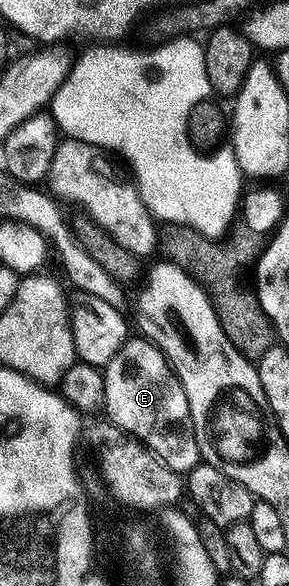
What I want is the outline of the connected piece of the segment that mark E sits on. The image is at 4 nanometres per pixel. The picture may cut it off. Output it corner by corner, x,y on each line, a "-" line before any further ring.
120,355
103,370
103,412
108,413
107,420
111,424
143,443
159,461
166,463
166,467
186,475
194,466
201,464
198,443
188,419
186,395
182,391
180,380
168,364
168,358
155,356
136,357
132,365
128,365
124,355

